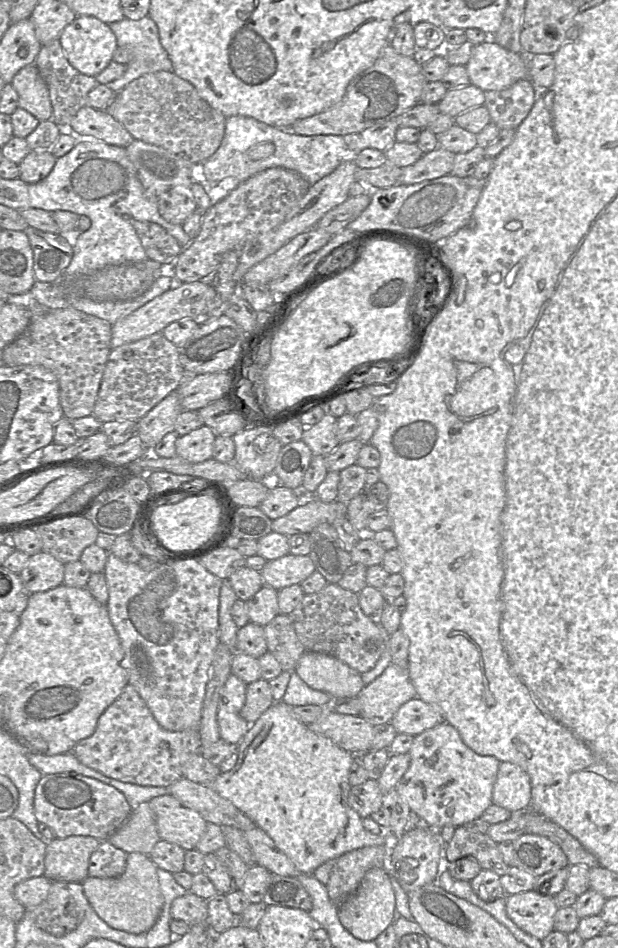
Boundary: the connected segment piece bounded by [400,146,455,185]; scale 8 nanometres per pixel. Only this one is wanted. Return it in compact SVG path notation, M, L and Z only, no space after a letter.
M437 147L425 153L415 163L402 168L401 184L415 184L425 180L439 178L451 174L455 153Z

